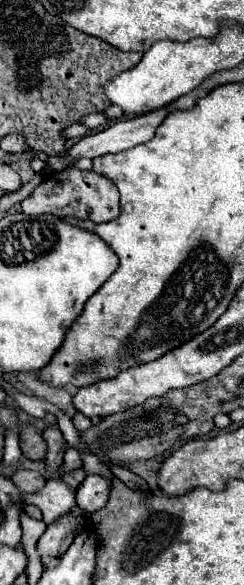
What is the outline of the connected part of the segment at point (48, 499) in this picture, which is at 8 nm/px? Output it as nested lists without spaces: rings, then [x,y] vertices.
[[[63,478],[47,480],[47,484],[39,492],[24,492],[24,497],[30,497],[30,504],[37,504],[46,525],[52,524],[75,508],[75,490],[69,488],[69,484],[65,484]]]

